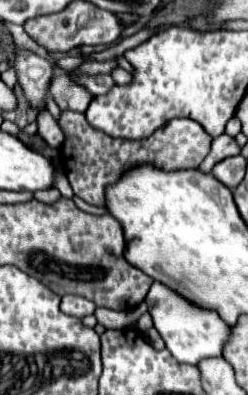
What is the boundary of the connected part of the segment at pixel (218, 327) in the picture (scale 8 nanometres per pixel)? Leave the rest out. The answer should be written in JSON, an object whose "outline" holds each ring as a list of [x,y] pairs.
{"outline":[[[153,282],[145,302],[149,306],[149,314],[153,316],[153,324],[155,324],[157,332],[165,340],[167,350],[173,354],[175,360],[197,366],[205,358],[223,356],[223,348],[225,348],[227,340],[231,338],[231,326],[225,324],[217,312],[209,312],[209,310],[193,306],[191,302],[179,298],[175,292],[171,292],[167,286],[163,286],[159,282]]]}

